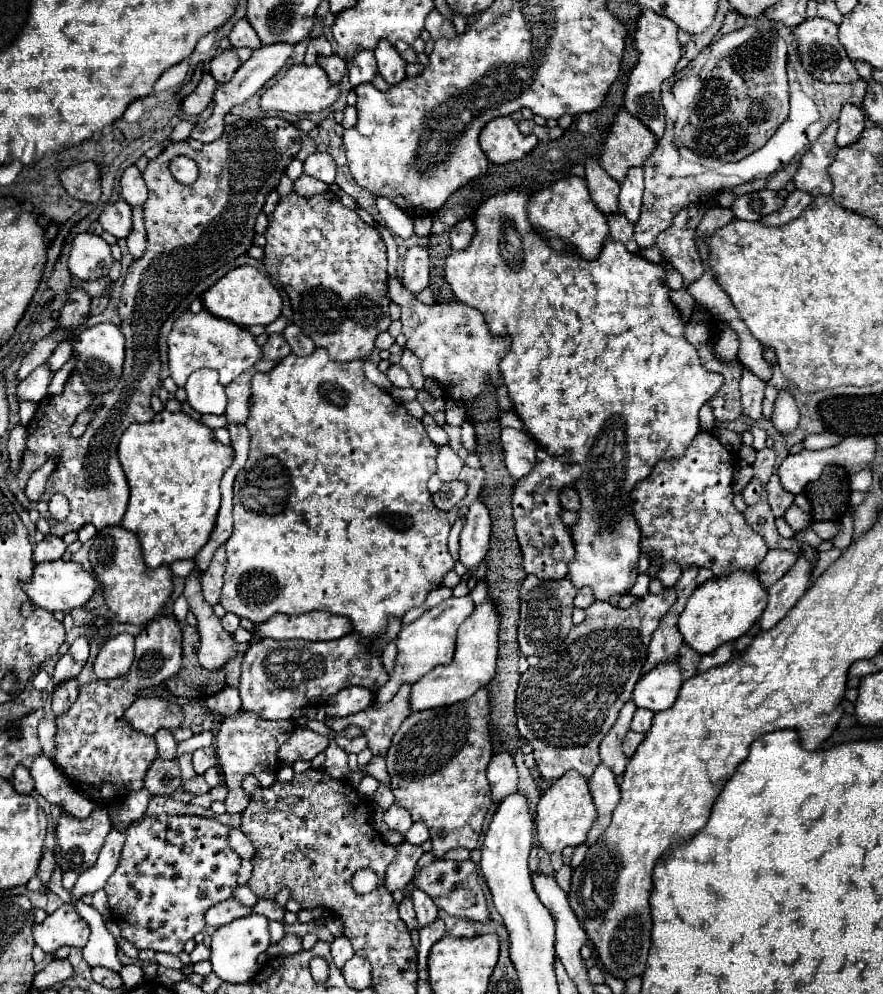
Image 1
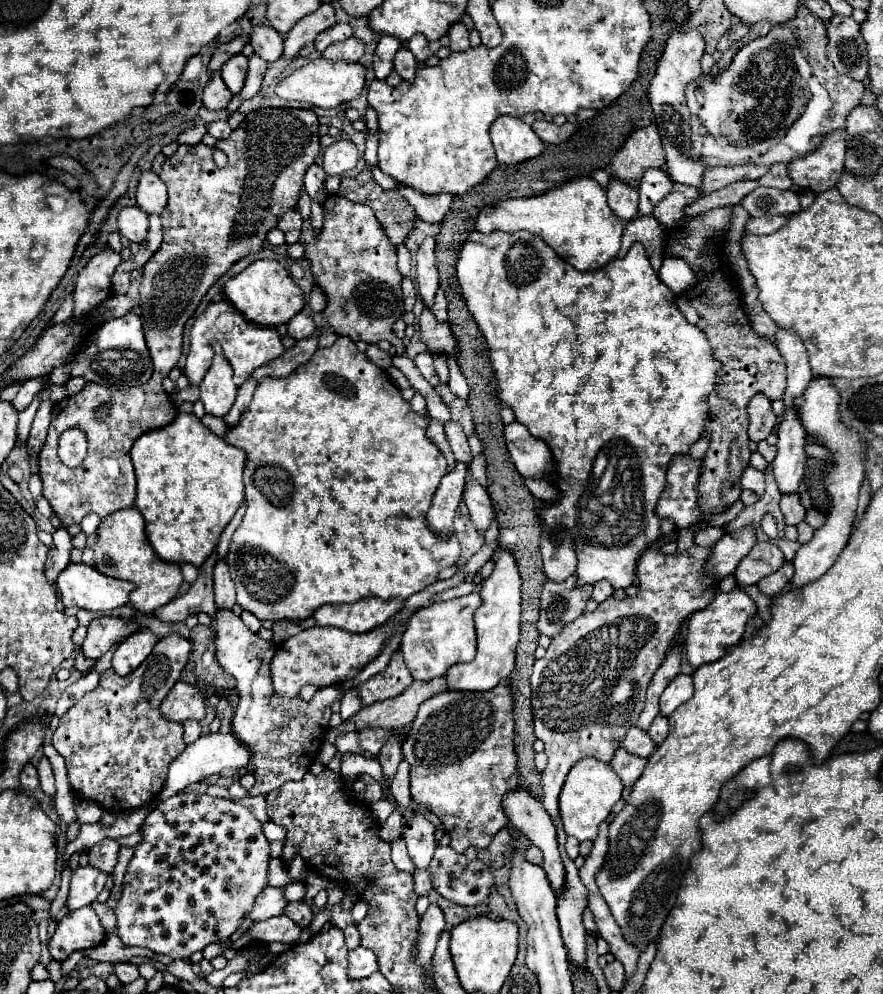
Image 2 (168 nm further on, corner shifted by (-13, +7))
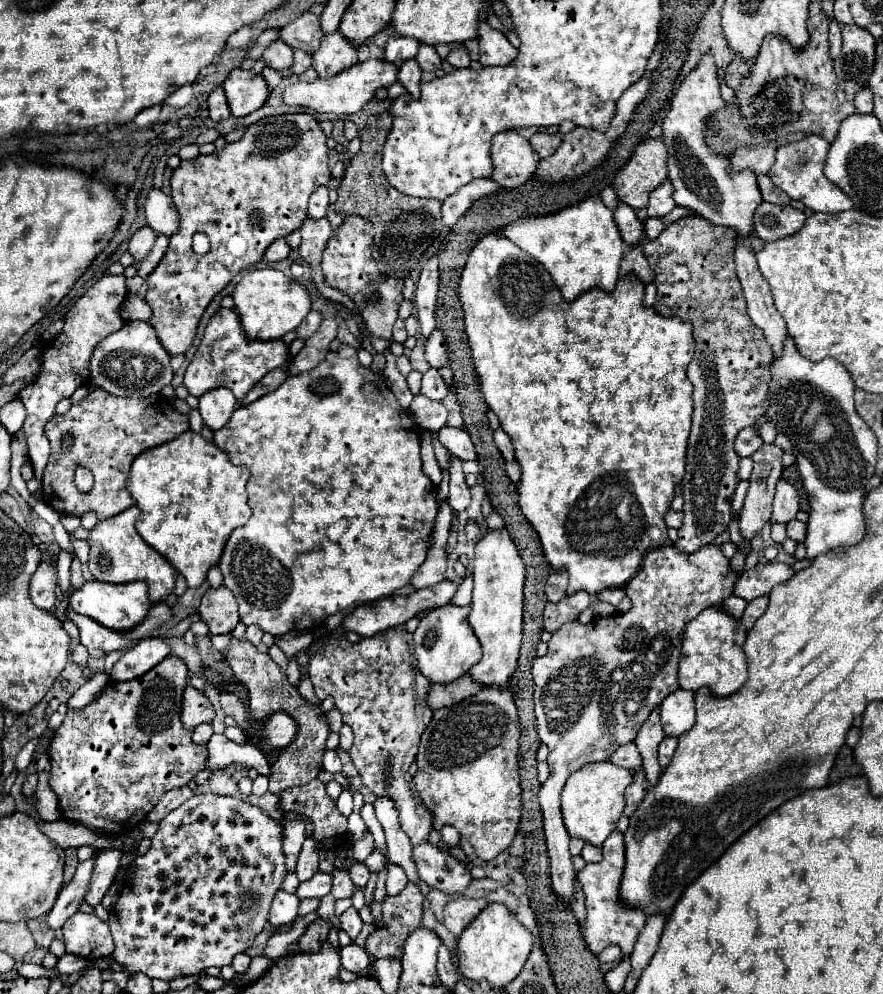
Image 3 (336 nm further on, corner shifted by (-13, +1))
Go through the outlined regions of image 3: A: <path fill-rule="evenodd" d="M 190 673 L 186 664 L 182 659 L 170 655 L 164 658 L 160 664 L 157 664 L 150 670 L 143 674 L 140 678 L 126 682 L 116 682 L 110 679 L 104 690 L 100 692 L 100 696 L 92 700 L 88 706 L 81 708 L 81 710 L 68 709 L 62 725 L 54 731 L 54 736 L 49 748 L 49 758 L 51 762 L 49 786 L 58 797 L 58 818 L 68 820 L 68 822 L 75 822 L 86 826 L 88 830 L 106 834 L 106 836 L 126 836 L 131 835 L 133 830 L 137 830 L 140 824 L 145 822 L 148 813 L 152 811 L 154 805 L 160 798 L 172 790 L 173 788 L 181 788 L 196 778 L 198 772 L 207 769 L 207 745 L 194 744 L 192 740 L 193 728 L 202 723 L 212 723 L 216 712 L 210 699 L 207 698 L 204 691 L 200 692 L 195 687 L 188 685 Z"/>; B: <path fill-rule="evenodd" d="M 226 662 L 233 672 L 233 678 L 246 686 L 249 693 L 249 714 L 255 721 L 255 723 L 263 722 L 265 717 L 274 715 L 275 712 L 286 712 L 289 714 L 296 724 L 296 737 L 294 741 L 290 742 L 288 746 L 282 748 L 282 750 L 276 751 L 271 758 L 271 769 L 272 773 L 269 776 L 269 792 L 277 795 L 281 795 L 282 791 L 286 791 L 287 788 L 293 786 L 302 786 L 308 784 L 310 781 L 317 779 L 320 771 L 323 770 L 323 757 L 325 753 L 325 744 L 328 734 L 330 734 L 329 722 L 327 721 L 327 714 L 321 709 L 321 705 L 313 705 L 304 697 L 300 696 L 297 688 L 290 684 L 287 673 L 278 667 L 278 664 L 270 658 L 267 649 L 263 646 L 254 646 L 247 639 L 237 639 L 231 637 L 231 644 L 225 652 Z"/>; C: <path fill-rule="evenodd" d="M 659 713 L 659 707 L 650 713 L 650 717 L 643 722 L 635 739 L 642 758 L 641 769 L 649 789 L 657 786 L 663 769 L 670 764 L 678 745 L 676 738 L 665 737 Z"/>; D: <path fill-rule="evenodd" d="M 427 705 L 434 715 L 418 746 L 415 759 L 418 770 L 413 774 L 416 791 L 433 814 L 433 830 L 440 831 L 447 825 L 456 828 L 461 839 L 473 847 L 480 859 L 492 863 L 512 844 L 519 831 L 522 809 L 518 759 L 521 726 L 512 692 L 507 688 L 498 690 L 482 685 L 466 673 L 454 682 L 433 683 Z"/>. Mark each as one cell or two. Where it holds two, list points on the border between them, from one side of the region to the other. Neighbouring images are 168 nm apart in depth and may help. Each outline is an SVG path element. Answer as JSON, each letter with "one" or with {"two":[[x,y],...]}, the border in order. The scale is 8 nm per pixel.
{"A":{"two":[[187,684],[182,693],[180,721],[192,730]]},"B":"one","C":{"two":[[665,737],[658,744],[657,750],[657,759],[662,769]]},"D":{"two":[[486,688],[482,688],[477,693],[473,693],[456,703],[434,711]]}}

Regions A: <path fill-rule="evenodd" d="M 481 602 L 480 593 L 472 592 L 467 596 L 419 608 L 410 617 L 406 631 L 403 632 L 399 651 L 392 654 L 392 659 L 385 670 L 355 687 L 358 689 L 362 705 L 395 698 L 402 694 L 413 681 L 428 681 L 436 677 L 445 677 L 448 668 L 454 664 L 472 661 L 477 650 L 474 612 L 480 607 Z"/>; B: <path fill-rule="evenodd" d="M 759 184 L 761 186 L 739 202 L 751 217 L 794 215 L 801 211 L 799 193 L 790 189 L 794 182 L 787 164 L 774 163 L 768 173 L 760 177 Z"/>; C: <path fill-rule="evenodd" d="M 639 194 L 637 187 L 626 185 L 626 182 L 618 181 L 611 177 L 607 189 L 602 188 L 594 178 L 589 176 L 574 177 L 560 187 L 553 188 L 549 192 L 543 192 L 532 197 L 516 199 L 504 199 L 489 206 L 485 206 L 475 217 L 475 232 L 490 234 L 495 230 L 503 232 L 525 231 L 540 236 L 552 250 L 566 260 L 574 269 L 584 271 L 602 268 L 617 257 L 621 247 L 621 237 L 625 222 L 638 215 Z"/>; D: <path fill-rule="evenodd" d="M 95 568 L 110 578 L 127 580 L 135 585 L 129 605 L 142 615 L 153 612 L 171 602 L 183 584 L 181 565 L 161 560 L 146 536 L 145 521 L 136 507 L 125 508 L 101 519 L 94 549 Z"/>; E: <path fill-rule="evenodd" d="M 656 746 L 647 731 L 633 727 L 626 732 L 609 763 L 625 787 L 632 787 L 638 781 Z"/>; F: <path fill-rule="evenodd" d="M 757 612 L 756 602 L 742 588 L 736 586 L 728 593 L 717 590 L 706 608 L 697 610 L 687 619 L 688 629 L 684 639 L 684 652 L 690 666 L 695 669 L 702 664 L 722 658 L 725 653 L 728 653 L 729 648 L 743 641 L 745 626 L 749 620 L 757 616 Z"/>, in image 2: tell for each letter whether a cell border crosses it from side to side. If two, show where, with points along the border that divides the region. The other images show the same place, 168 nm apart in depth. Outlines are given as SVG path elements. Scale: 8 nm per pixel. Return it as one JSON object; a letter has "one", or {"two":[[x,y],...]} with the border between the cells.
{"A":{"two":[[399,650],[404,665],[413,680]]},"B":{"two":[[761,186],[776,187],[790,190]]},"C":{"two":[[607,189],[606,202],[608,207],[625,221]]},"D":"one","E":{"two":[[621,746],[628,752],[647,758]]},"F":"one"}

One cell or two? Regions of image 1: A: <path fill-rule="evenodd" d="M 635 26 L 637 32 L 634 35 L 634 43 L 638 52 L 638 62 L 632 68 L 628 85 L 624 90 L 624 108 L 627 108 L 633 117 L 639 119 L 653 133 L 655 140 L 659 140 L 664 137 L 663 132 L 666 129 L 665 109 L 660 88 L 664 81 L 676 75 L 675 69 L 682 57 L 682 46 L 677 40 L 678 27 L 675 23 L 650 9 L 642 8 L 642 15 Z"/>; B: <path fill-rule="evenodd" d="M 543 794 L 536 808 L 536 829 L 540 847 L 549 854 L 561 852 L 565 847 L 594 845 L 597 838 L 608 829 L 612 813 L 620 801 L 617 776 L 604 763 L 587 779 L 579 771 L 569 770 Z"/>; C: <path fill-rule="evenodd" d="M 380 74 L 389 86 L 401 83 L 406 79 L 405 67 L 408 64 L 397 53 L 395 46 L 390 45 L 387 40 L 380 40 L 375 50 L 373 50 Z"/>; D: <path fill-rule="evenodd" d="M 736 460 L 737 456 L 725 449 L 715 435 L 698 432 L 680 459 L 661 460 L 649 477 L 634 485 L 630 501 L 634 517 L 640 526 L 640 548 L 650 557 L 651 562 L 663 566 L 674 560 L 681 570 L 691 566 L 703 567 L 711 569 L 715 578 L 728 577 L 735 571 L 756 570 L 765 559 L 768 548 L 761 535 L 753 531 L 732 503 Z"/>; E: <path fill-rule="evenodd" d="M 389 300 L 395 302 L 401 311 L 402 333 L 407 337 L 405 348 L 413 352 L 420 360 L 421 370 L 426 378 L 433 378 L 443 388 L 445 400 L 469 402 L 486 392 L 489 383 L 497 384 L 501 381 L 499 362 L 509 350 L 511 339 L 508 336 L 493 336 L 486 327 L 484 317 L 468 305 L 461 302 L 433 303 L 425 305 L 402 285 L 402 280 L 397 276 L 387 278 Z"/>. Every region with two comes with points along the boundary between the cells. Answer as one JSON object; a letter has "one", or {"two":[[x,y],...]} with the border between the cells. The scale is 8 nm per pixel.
{"A":"one","B":{"two":[[588,779],[587,783],[597,813],[588,830],[585,843]]},"C":"one","D":"one","E":"one"}

